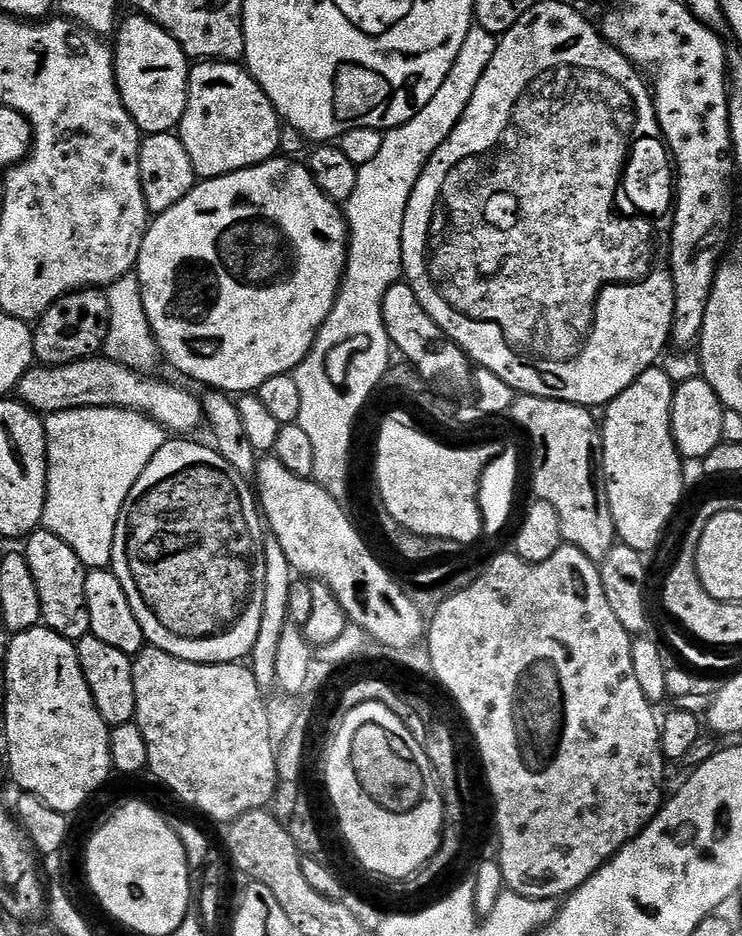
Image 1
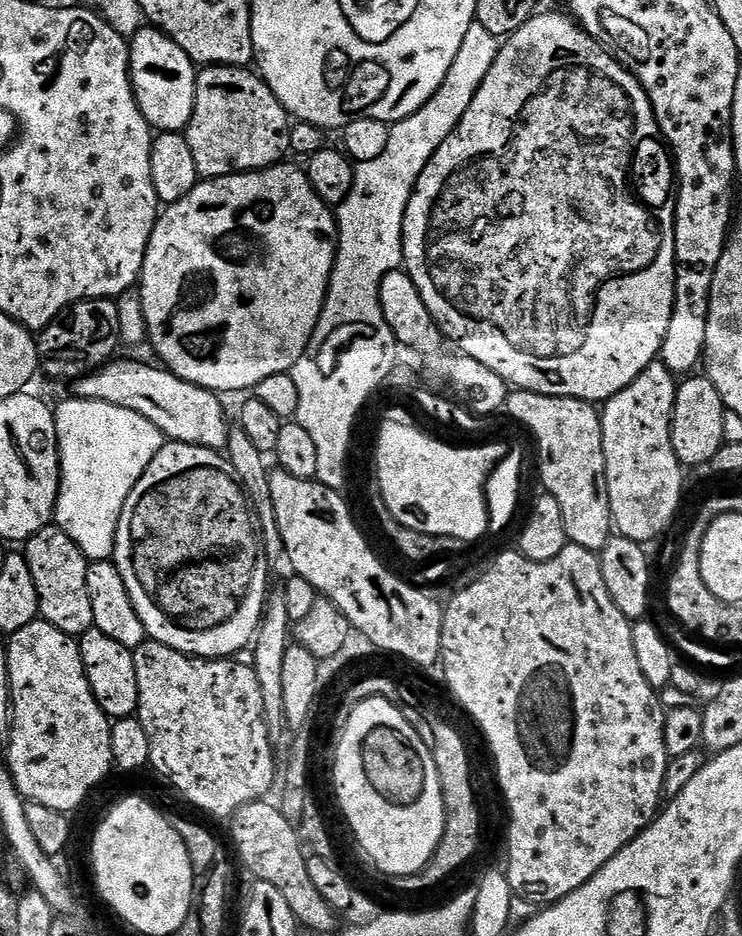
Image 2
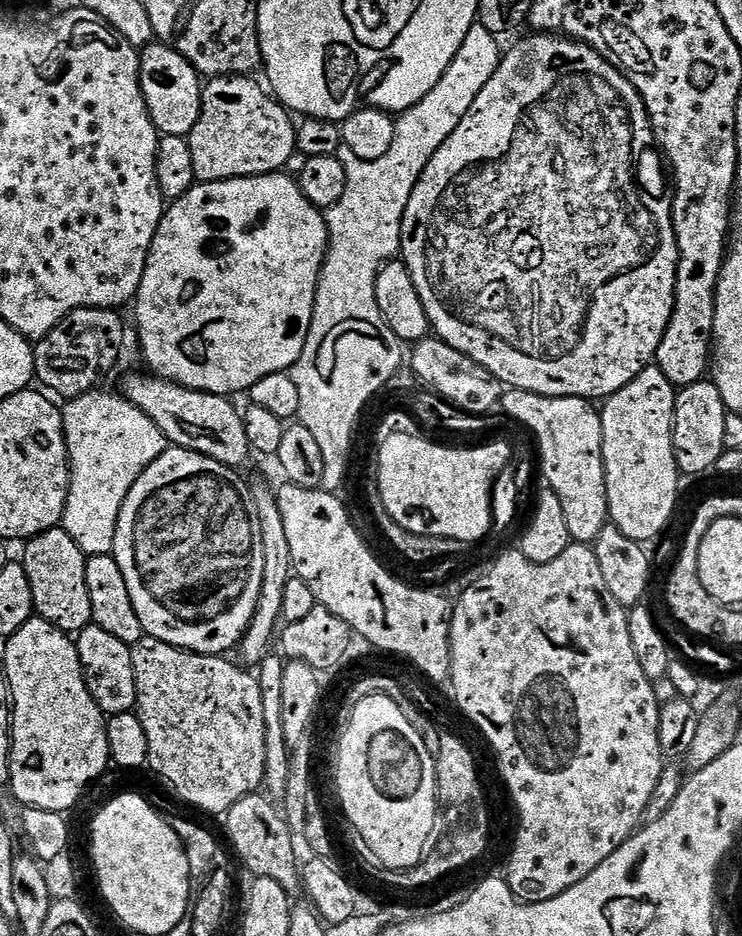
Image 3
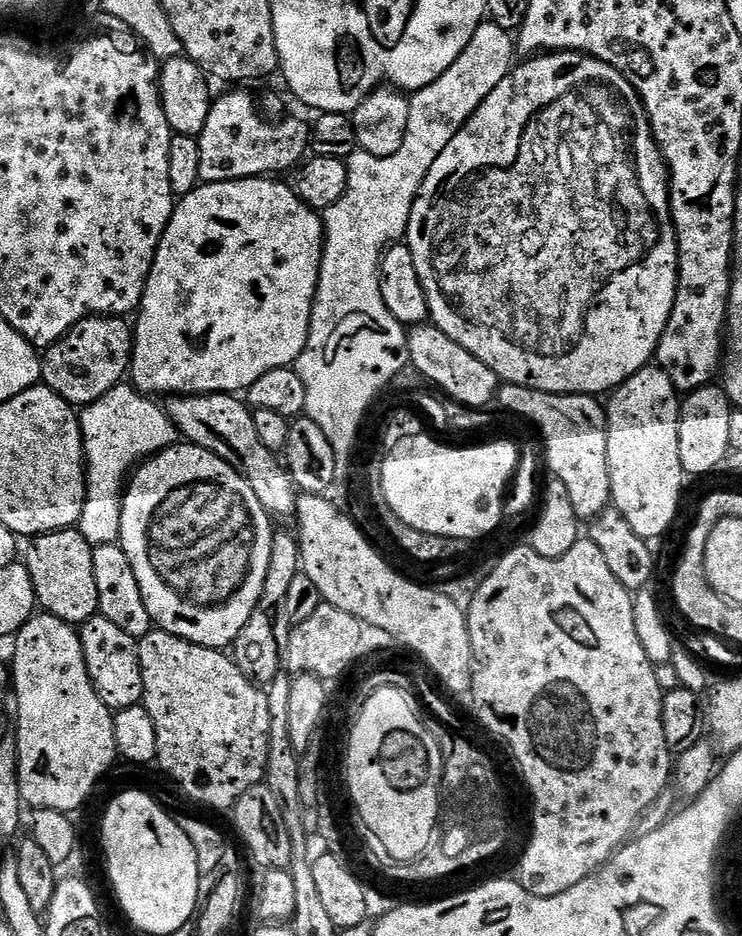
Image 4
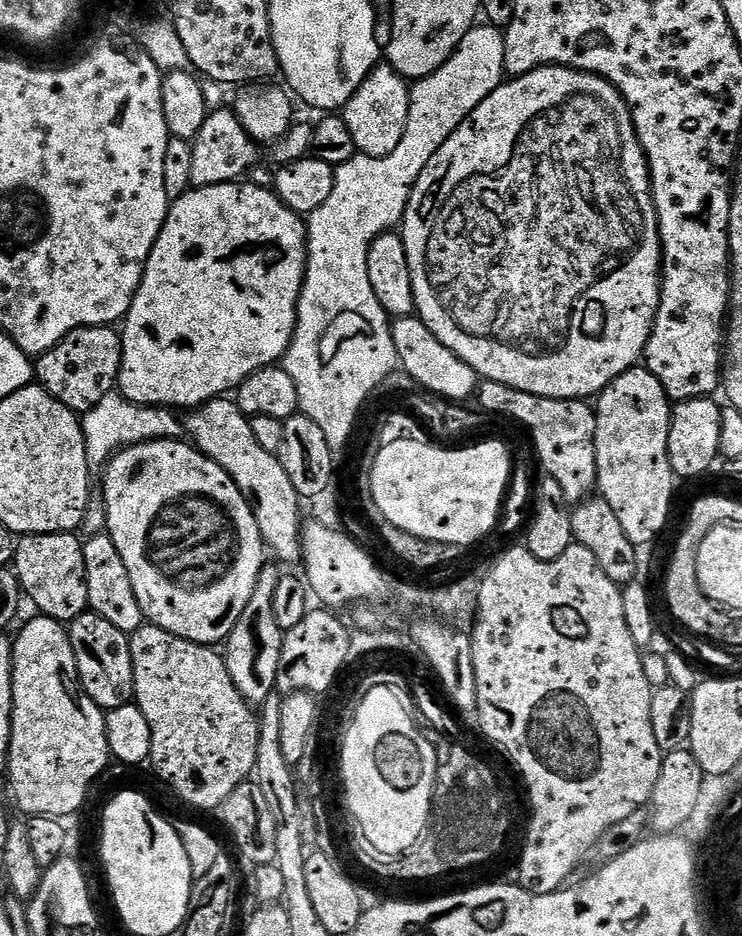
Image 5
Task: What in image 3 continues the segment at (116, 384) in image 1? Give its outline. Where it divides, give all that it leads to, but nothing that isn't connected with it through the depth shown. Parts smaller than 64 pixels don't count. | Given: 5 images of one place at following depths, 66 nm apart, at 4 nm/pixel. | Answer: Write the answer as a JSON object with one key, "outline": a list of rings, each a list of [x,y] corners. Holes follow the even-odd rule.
{"outline":[[[147,371],[132,372],[118,388],[119,395],[134,406],[138,406],[162,430],[169,445],[185,448],[191,452],[201,452],[204,456],[222,462],[227,468],[243,469],[250,457],[246,426],[241,409],[232,405],[227,396],[215,396],[209,392],[199,392],[184,388],[169,380],[161,380]]]}

